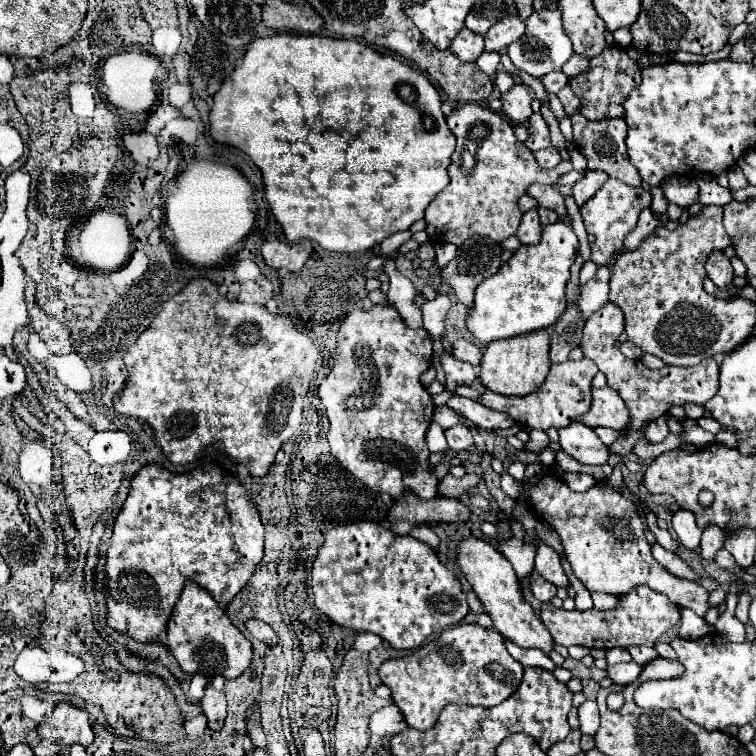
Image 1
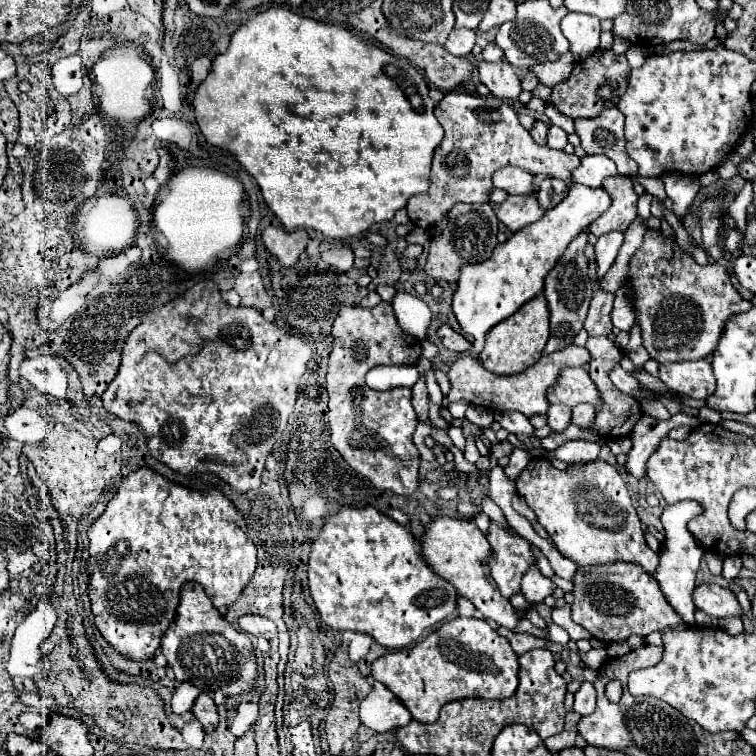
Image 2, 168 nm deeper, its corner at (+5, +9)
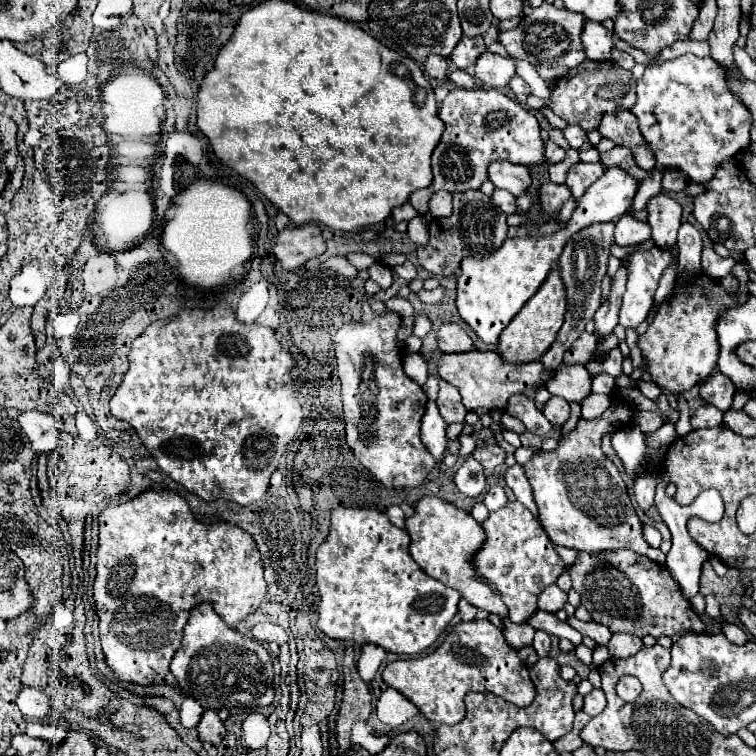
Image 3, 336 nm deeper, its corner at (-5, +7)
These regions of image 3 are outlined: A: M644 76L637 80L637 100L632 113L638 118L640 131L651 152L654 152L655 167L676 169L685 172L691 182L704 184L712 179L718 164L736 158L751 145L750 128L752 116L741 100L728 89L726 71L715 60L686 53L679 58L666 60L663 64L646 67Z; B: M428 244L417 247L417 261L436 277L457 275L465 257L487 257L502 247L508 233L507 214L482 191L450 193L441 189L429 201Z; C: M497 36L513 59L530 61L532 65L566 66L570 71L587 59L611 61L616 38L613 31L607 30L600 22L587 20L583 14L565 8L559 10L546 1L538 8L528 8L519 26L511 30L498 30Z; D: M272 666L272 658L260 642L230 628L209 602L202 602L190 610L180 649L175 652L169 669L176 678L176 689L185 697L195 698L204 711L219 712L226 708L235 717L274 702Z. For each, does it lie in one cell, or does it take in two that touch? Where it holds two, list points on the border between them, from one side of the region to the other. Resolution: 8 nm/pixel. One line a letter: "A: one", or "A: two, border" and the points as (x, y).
A: one
B: two, border (451, 193), (451, 212), (446, 217), (430, 218)
C: two, border (587, 20), (583, 25), (580, 35), (587, 58)
D: one

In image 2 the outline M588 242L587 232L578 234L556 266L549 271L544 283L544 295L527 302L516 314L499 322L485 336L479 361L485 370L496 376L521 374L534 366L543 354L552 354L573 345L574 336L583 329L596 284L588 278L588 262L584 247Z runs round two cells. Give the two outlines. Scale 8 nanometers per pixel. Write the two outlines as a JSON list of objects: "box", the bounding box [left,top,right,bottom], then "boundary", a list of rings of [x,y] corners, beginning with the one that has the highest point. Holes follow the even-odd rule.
[{"box":[543,232,596,354],"boundary":[[[587,232],[578,234],[564,254],[557,259],[556,266],[549,271],[544,283],[544,297],[547,300],[549,309],[549,330],[550,335],[547,340],[543,354],[552,354],[566,346],[573,345],[574,336],[583,329],[583,324],[590,307],[593,291],[596,284],[588,278],[588,262],[584,255],[584,247],[588,242]]]},{"box":[479,295,549,376],"boundary":[[[542,295],[530,300],[516,314],[512,314],[488,331],[483,350],[479,354],[480,364],[496,376],[521,374],[540,360],[549,335],[549,309],[546,297]]]}]

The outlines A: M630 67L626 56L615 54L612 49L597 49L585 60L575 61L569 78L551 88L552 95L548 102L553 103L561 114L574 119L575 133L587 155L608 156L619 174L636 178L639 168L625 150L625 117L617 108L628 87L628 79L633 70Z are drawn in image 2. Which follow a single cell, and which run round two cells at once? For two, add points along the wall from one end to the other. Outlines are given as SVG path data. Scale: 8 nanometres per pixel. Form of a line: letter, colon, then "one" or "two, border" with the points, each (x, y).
A: two, border (616, 106), (607, 107), (594, 117), (576, 117), (574, 119)

